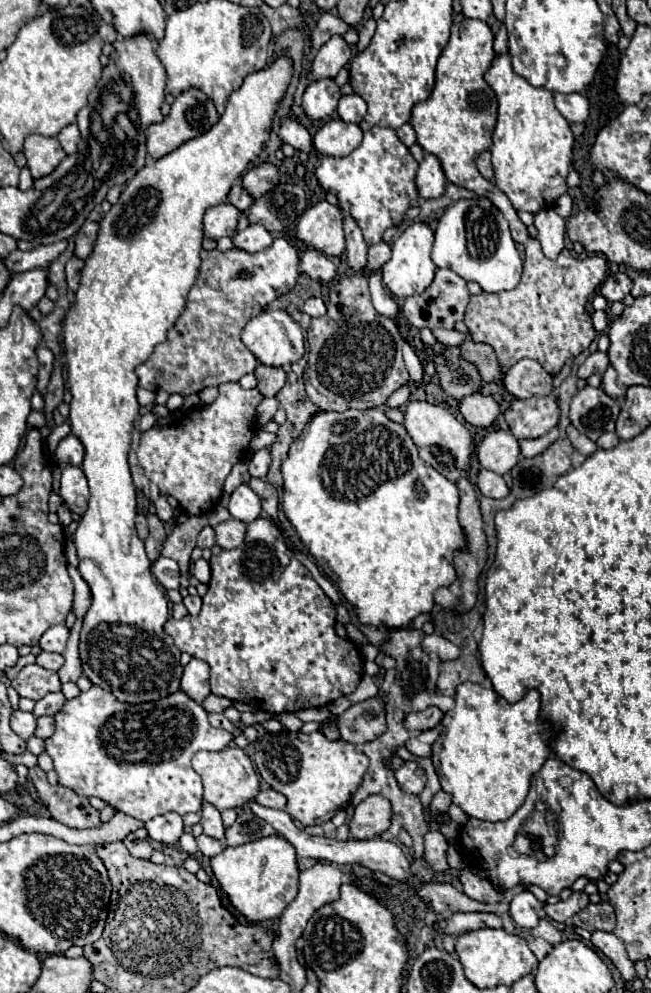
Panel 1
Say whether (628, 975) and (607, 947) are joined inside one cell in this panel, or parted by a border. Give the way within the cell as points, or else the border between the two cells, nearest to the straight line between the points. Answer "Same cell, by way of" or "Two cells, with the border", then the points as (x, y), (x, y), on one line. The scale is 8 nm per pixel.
Same cell, by way of (621, 957)

